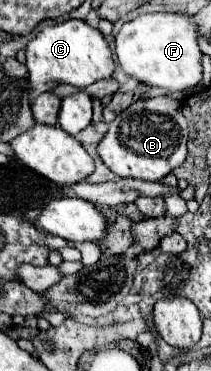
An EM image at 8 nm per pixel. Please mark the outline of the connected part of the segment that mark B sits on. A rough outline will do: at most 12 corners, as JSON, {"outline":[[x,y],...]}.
{"outline":[[179,99],[133,101],[97,145],[119,177],[161,181],[187,155]]}

